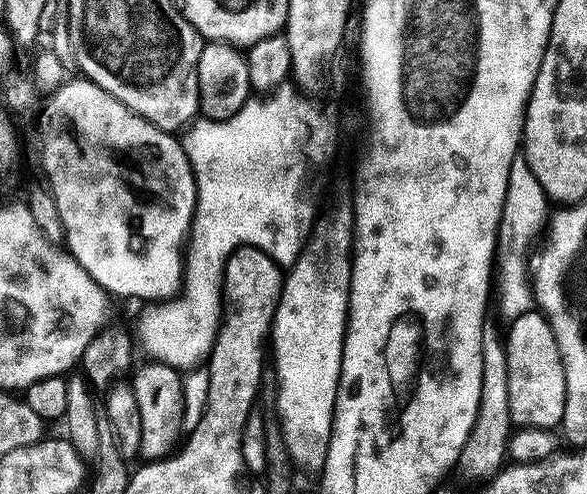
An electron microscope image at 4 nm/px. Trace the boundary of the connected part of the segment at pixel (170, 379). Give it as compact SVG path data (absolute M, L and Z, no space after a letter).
M148 362L145 368L138 368L135 369L136 377L131 377L130 383L134 390L134 398L138 398L138 414L142 414L139 455L144 456L143 459L148 462L163 460L181 443L182 433L185 431L186 384L181 373L168 364Z

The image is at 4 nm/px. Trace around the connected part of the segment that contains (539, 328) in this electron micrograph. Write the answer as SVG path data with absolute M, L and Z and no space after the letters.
M533 310L522 314L517 320L507 325L508 338L504 343L504 356L506 364L505 389L508 391L508 413L511 416L511 423L520 428L547 428L555 429L560 424L564 413L566 402L566 378L562 358L558 350L558 342L547 316L539 311Z

